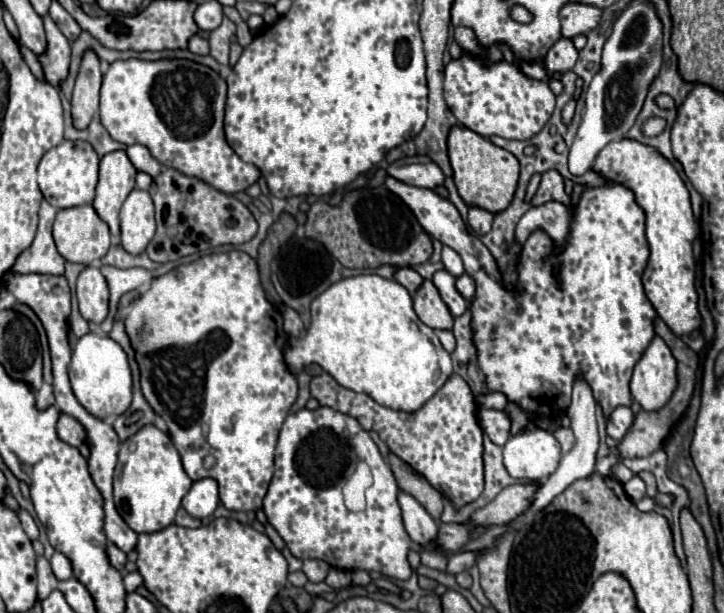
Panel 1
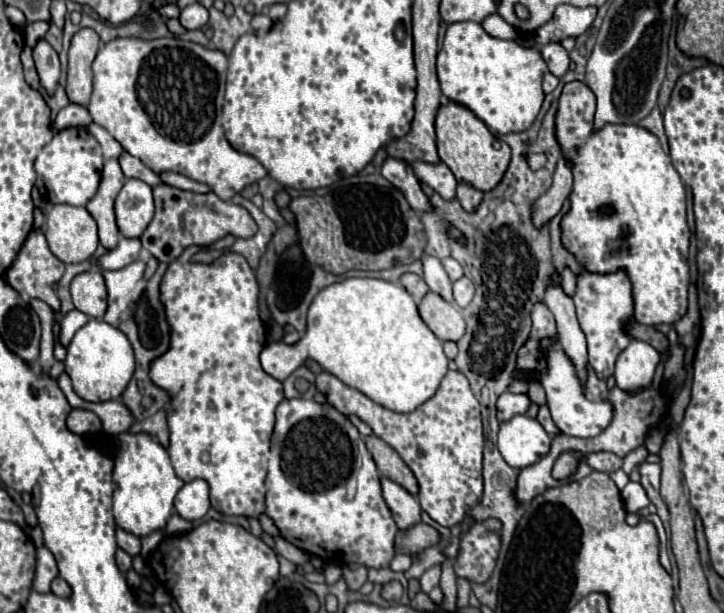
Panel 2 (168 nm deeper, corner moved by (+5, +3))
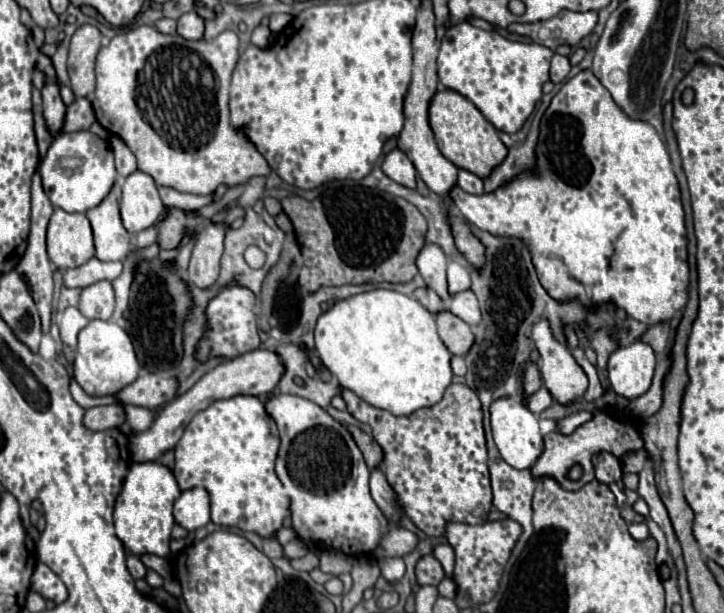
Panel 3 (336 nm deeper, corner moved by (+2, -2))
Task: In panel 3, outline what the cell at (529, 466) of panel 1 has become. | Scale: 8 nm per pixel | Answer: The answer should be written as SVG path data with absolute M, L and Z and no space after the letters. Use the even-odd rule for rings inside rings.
M519 394L513 398L495 400L491 404L491 428L493 428L493 438L503 460L513 468L519 468L519 470L531 468L537 462L539 454L543 454L543 436L539 430L539 420L533 412L529 412L521 404Z

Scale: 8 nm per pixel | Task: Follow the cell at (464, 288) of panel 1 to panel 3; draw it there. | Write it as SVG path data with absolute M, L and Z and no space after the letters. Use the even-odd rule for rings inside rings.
M465 290L465 292L453 294L451 302L449 302L449 310L455 316L463 318L467 324L477 324L481 320L479 304L477 304L477 298L475 298L473 290Z

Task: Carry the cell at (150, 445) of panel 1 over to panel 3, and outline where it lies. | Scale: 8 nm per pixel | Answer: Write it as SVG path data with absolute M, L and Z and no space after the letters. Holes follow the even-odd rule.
M133 462L123 480L123 488L115 502L115 534L133 554L169 556L169 540L173 520L173 502L181 490L173 472L161 462Z

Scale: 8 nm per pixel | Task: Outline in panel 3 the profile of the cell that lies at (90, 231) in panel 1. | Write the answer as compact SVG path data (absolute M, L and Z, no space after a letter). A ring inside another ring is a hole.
M55 208L47 228L47 252L59 270L77 268L91 260L95 244L87 216Z

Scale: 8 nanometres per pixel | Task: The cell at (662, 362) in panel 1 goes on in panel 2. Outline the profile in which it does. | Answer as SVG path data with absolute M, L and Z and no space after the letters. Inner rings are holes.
M630 341L618 355L614 379L622 391L636 391L652 383L656 365L660 363L658 351L644 341Z

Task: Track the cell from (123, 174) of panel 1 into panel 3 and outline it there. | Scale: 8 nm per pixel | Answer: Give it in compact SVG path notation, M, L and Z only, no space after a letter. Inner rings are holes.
M115 184L109 190L109 194L103 198L103 202L87 212L87 218L93 228L93 238L95 238L95 256L99 260L123 260L129 250L129 232L123 228L119 216L119 198L121 198L121 186Z

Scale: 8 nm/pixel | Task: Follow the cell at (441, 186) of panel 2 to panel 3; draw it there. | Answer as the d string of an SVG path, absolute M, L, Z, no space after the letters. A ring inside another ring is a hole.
M583 70L577 76L573 76L571 80L567 80L561 90L553 96L551 106L547 108L543 120L541 120L541 134L539 134L539 142L537 142L537 170L535 172L525 172L519 178L515 178L513 182L509 182L503 188L497 188L491 194L481 194L481 196L473 196L467 194L463 190L459 190L459 186L453 186L449 192L449 202L455 208L455 212L459 212L469 224L487 230L491 234L497 236L515 236L521 238L533 254L533 264L537 268L539 280L543 284L543 288L557 300L569 300L569 298L579 298L583 304L589 304L589 300L593 300L595 304L605 304L605 302L615 302L619 308L623 308L631 318L653 326L653 324L661 324L673 318L673 314L681 308L685 308L687 300L689 300L689 264L687 264L687 230L685 230L685 210L681 204L681 192L679 192L679 182L671 170L671 162L669 162L669 154L665 144L661 142L659 134L655 132L655 128L649 122L641 122L641 120L631 120L627 118L613 102L611 94L601 86L601 82L593 76L591 70Z

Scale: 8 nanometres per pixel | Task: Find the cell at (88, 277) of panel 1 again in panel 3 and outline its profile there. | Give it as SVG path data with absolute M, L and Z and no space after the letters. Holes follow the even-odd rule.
M101 280L101 282L95 282L81 290L79 310L89 320L95 320L95 318L109 320L113 314L113 308L115 308L115 298L113 298L111 282Z

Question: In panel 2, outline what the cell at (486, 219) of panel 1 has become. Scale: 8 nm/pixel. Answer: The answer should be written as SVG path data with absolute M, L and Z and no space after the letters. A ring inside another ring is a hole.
M460 181L458 183L458 193L456 193L458 201L464 205L464 209L476 209L476 205L480 205L480 197L482 197L482 191L474 189L472 185Z

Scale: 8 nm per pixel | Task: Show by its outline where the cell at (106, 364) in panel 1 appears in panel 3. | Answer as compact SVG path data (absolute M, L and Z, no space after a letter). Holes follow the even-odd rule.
M91 320L79 332L79 344L77 344L75 362L73 362L73 378L87 394L91 396L117 394L119 390L123 390L123 386L129 386L131 382L135 382L137 372L139 372L139 362L137 362L131 338L121 326L109 320Z

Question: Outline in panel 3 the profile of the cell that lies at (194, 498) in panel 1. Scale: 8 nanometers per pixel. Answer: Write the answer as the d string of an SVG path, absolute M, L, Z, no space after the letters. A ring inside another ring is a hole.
M191 488L181 492L173 508L175 522L181 524L185 530L193 532L205 526L209 518L209 494L203 488Z

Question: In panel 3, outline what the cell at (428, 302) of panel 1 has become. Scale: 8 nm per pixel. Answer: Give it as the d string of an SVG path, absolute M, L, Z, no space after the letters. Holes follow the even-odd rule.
M441 310L439 314L435 314L435 322L439 338L443 340L447 350L457 356L467 354L467 350L473 344L473 332L469 324L463 322L459 316L451 314L449 310Z

